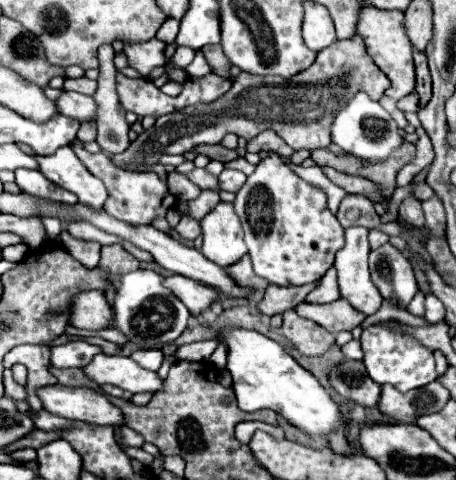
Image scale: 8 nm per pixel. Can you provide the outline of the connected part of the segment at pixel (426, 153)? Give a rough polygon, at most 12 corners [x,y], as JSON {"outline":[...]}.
{"outline":[[422,128],[416,132],[416,158],[412,164],[430,164],[434,160],[434,150],[428,134]]}

